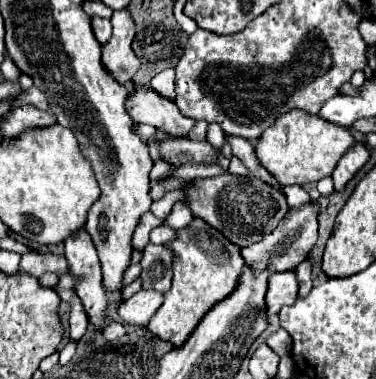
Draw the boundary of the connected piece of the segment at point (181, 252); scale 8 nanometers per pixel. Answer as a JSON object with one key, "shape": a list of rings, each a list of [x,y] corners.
{"shape":[[[194,217],[190,227],[180,229],[178,237],[166,245],[176,253],[172,289],[164,295],[162,307],[154,313],[146,329],[158,339],[170,341],[174,347],[178,347],[184,345],[184,341],[192,335],[204,313],[208,313],[208,309],[224,301],[224,297],[228,297],[228,293],[236,289],[244,259],[238,245],[232,245],[220,231],[206,225],[206,221],[198,217]]]}

